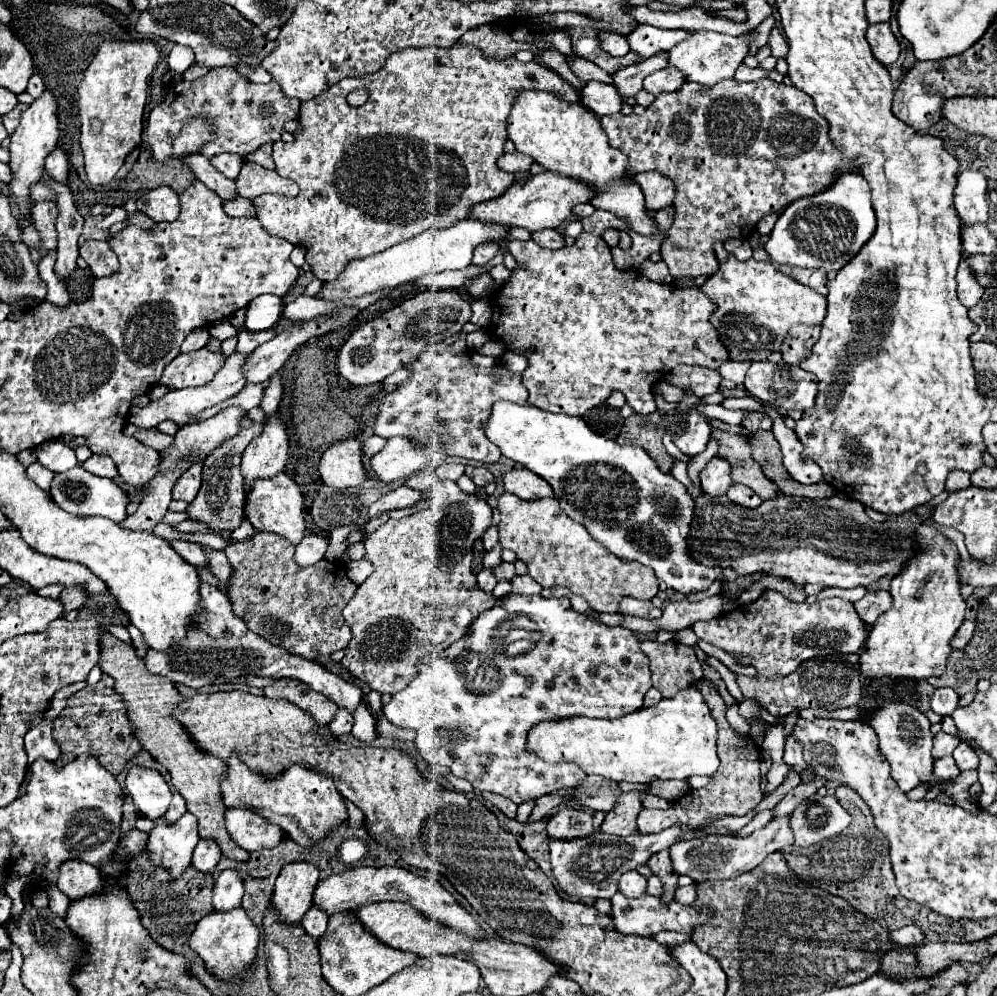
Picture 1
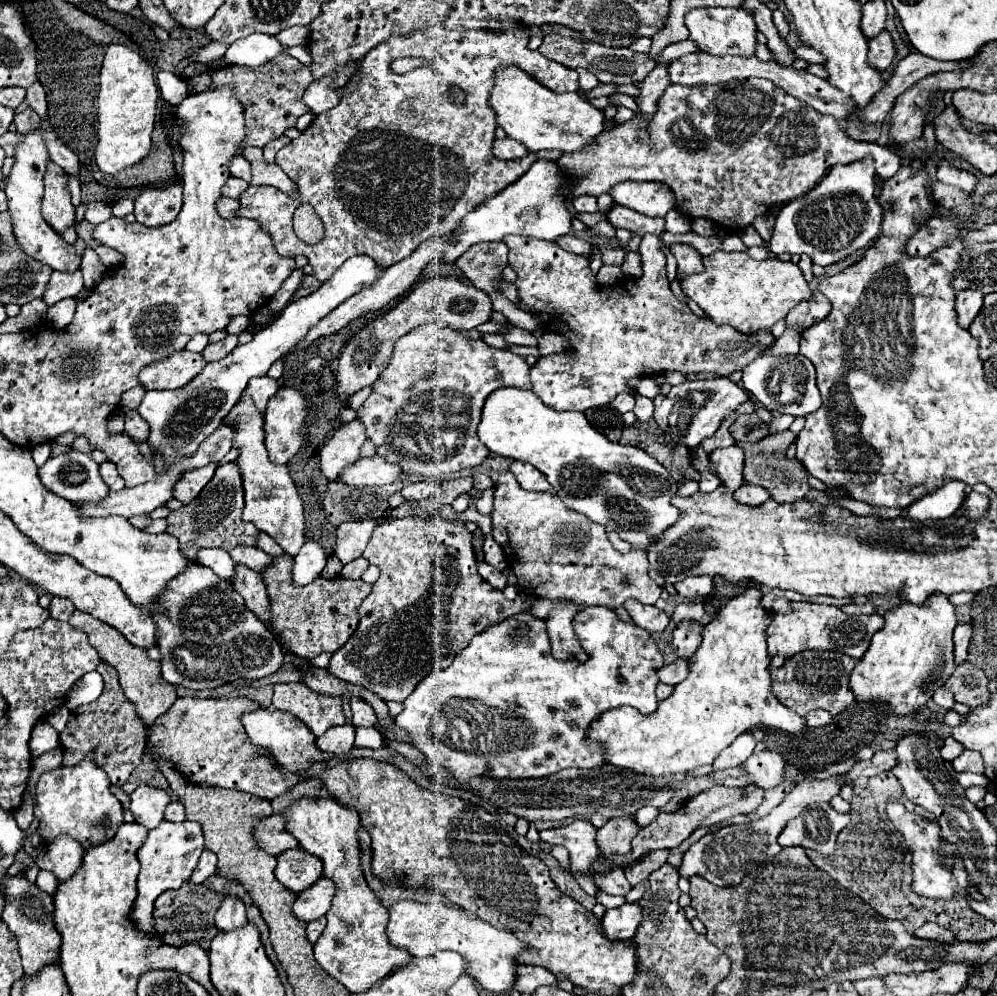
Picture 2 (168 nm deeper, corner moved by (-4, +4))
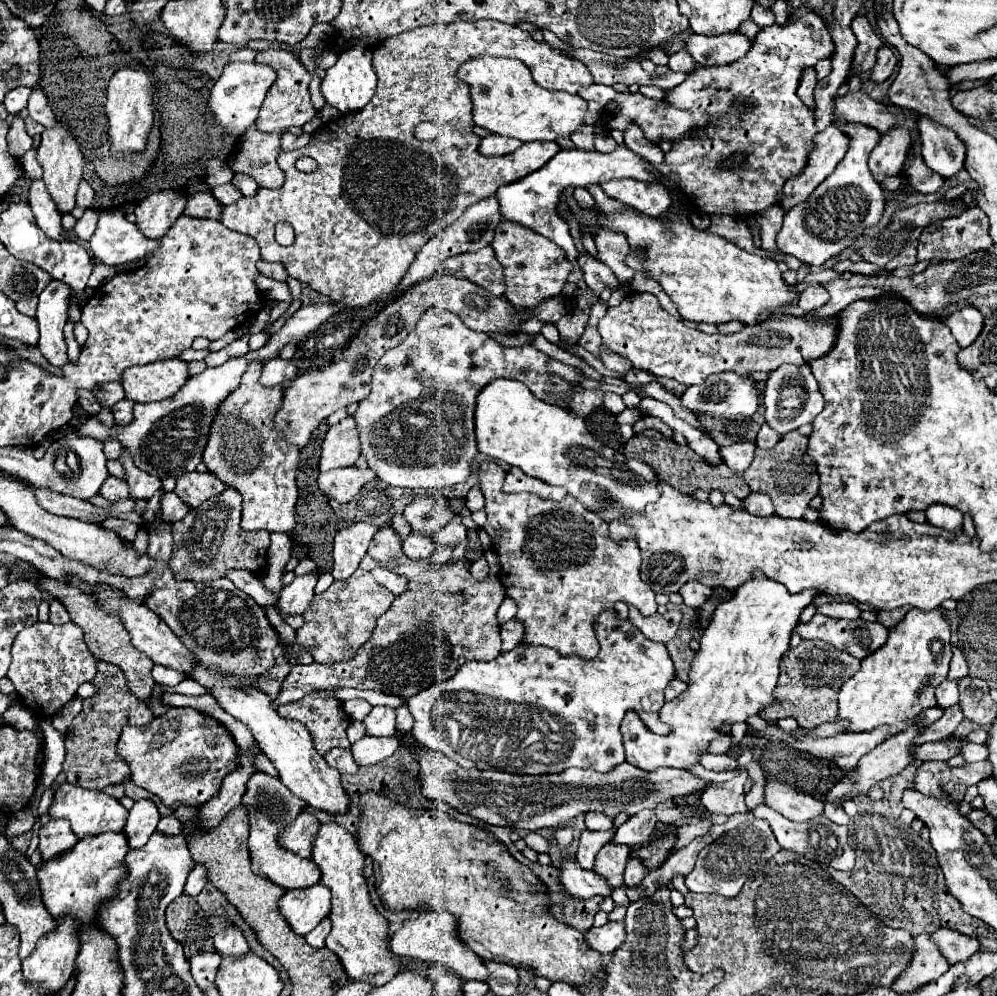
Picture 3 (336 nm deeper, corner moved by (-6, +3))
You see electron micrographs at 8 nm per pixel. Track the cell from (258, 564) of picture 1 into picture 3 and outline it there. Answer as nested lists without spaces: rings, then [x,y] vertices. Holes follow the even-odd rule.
[[[358,568],[348,580],[334,580],[334,584],[326,592],[314,596],[304,614],[306,622],[298,630],[298,642],[308,648],[314,660],[320,664],[352,660],[352,656],[356,656],[356,650],[372,636],[376,618],[380,618],[380,614],[390,608],[392,600],[392,592],[378,584],[370,572]]]

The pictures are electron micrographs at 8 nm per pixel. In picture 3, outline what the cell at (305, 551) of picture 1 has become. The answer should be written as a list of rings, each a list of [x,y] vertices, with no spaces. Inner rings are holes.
[[[316,574],[296,576],[294,582],[286,588],[282,588],[278,598],[278,610],[282,616],[296,616],[304,614],[308,604],[314,598],[314,586],[316,586]]]

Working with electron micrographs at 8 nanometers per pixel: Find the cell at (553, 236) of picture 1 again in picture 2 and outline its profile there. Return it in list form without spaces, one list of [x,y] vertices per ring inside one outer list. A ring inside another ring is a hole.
[[[566,235],[566,237],[558,237],[558,241],[556,241],[562,249],[566,249],[566,251],[570,251],[570,253],[582,253],[582,255],[586,255],[586,257],[592,257],[592,245],[588,243],[588,241],[584,241],[584,239],[580,239],[580,237],[572,237],[572,235]]]

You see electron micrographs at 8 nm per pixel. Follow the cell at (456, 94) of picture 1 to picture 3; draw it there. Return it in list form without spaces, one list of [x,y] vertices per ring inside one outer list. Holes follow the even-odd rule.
[[[476,20],[420,26],[416,30],[402,32],[374,48],[372,66],[378,76],[374,98],[362,110],[342,114],[336,120],[322,124],[314,132],[308,146],[294,152],[280,152],[278,166],[284,170],[282,188],[259,188],[256,196],[242,196],[236,204],[224,208],[220,222],[226,228],[252,236],[260,246],[262,260],[284,264],[292,278],[308,284],[332,302],[342,302],[344,308],[362,308],[388,298],[394,294],[396,286],[400,286],[400,278],[408,272],[408,266],[414,262],[418,250],[434,234],[450,226],[464,212],[464,208],[468,208],[468,204],[494,194],[504,184],[518,182],[534,170],[540,170],[560,152],[558,142],[526,142],[512,154],[498,158],[486,158],[478,152],[480,138],[472,132],[474,122],[470,92],[468,86],[454,74],[460,64],[480,54],[516,58],[528,64],[532,78],[548,90],[566,90],[576,94],[582,86],[590,86],[594,82],[590,70],[582,62],[568,56],[560,48],[552,48],[546,42],[536,42],[530,32],[524,32],[512,24]],[[426,120],[442,128],[442,134],[430,142],[422,142],[414,136],[414,126]],[[304,154],[312,156],[318,164],[312,174],[304,174],[294,166]],[[280,220],[292,224],[296,232],[296,240],[288,248],[274,240],[274,226]]]

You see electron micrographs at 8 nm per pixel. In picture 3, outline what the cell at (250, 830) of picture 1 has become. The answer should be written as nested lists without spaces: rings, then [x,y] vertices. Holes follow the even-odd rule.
[[[302,812],[286,832],[280,836],[280,844],[294,852],[300,858],[310,858],[312,856],[312,838],[316,836],[316,830],[320,828],[320,822],[314,814]]]

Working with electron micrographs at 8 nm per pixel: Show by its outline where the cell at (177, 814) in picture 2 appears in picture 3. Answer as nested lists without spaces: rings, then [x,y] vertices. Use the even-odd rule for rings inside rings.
[[[166,816],[158,822],[158,828],[156,828],[160,834],[168,834],[168,836],[176,836],[176,834],[182,834],[182,826],[180,822],[174,818],[174,816]]]

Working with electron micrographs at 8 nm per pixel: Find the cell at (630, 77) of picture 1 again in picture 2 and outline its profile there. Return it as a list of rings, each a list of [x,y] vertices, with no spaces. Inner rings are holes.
[[[686,39],[686,41],[678,41],[678,43],[670,43],[668,47],[662,49],[662,53],[656,59],[656,65],[670,65],[670,61],[676,61],[678,57],[686,55],[686,53],[696,53],[698,47],[694,45],[694,41]]]

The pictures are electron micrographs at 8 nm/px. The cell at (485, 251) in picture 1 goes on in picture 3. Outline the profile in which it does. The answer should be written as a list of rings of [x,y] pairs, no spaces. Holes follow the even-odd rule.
[[[490,246],[478,252],[468,252],[460,256],[446,258],[442,262],[442,268],[454,274],[466,276],[470,282],[476,282],[478,286],[484,286],[494,296],[504,294],[504,274],[502,266],[496,260],[496,254]]]

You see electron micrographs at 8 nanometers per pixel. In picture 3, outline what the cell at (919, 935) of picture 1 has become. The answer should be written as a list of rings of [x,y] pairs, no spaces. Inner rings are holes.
[[[950,928],[936,930],[932,934],[932,940],[936,942],[936,946],[940,948],[940,952],[944,954],[944,958],[950,964],[956,964],[960,960],[966,960],[966,958],[970,958],[972,954],[976,954],[980,950],[978,938],[960,934],[960,932],[950,930]]]

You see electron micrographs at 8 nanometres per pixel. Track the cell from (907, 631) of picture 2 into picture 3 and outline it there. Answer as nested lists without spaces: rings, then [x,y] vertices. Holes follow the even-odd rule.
[[[912,608],[906,618],[896,624],[890,630],[888,642],[862,660],[862,668],[844,682],[840,694],[838,694],[838,716],[836,720],[848,720],[846,732],[870,732],[880,726],[888,726],[888,736],[896,736],[910,728],[918,716],[926,710],[936,706],[934,690],[938,684],[946,680],[948,666],[952,660],[952,644],[950,644],[950,624],[942,616],[940,608],[924,612],[918,608]]]

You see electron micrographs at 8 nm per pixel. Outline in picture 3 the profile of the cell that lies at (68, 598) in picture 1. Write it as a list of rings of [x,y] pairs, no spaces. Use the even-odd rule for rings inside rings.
[[[52,600],[50,602],[50,622],[52,624],[66,624],[66,622],[70,622],[66,608],[58,600]]]

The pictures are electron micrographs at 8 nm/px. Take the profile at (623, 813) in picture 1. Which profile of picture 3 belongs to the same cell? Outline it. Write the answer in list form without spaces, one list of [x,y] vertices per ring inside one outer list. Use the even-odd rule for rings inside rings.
[[[608,842],[596,856],[594,872],[600,874],[612,888],[624,886],[624,866],[628,862],[628,852],[628,846],[616,846]]]

